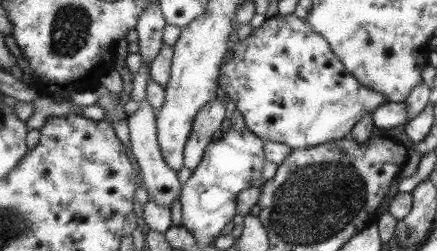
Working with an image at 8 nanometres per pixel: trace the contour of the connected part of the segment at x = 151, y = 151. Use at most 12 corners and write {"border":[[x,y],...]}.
{"border":[[148,102],[129,115],[131,152],[148,201],[172,209],[184,187],[159,143]]}

